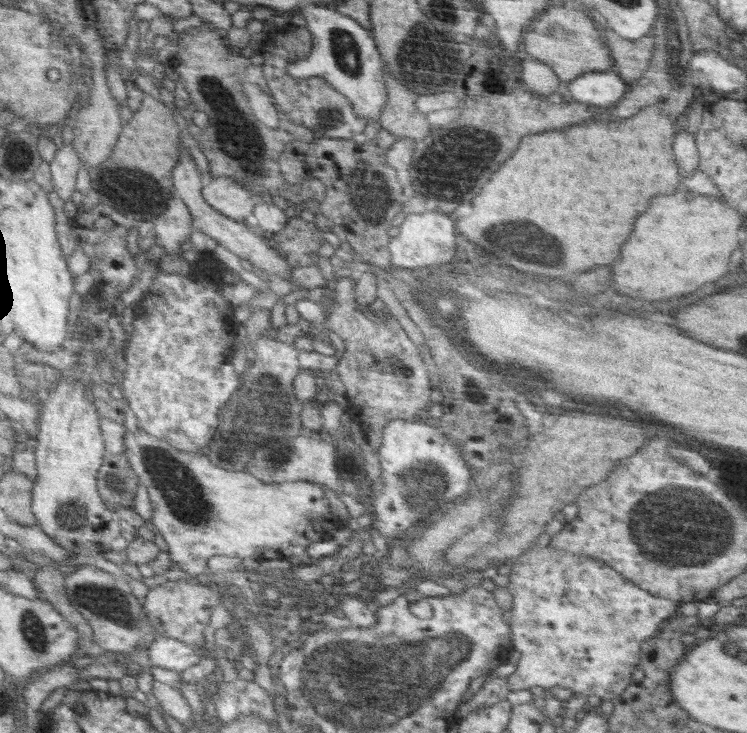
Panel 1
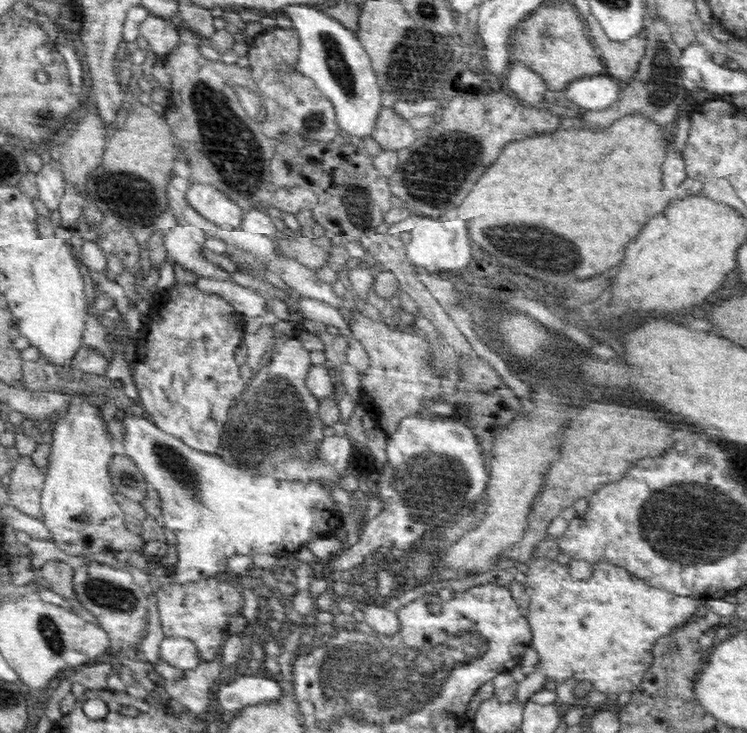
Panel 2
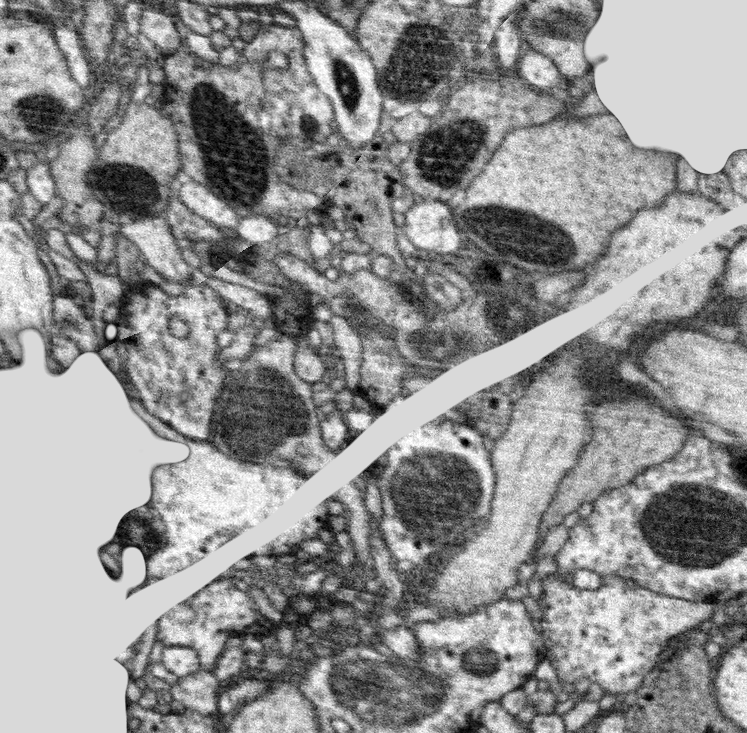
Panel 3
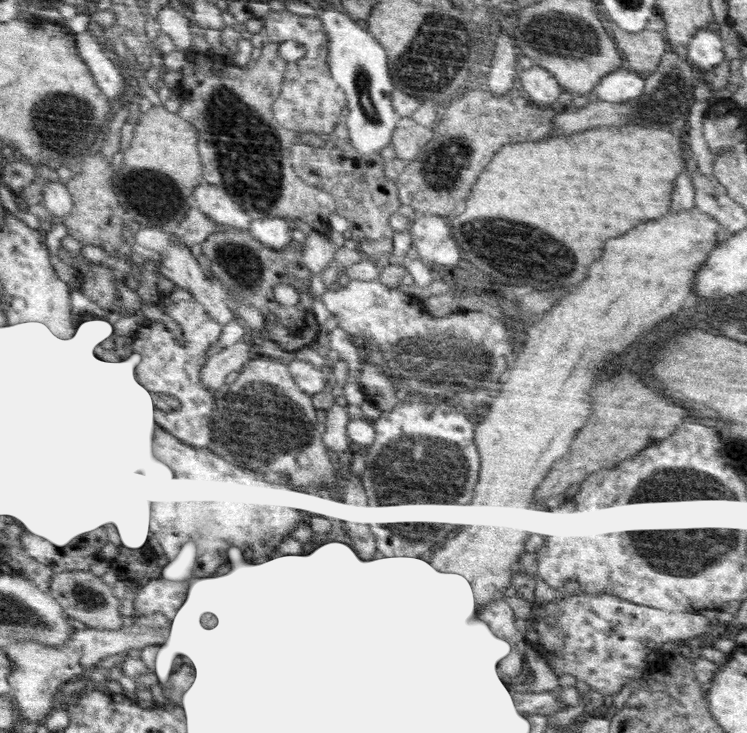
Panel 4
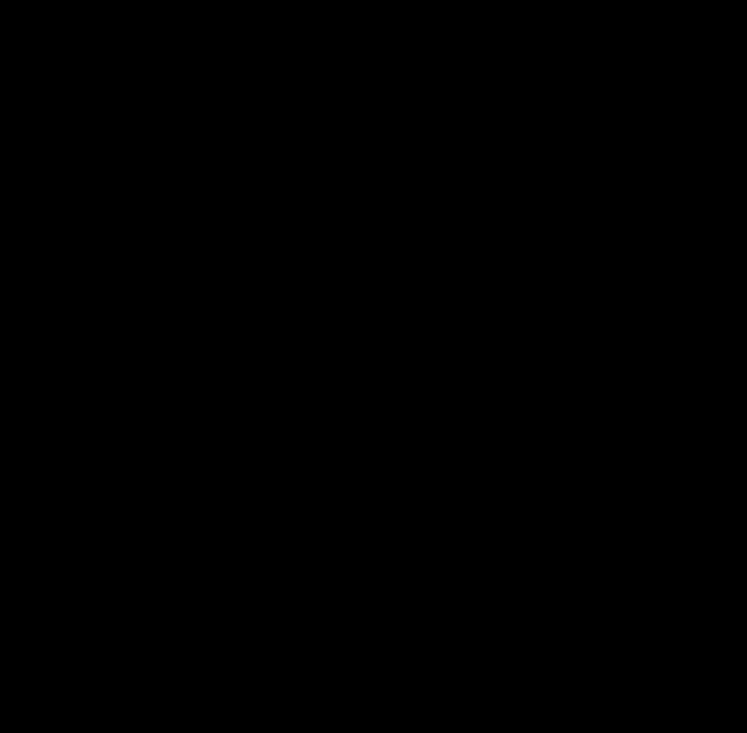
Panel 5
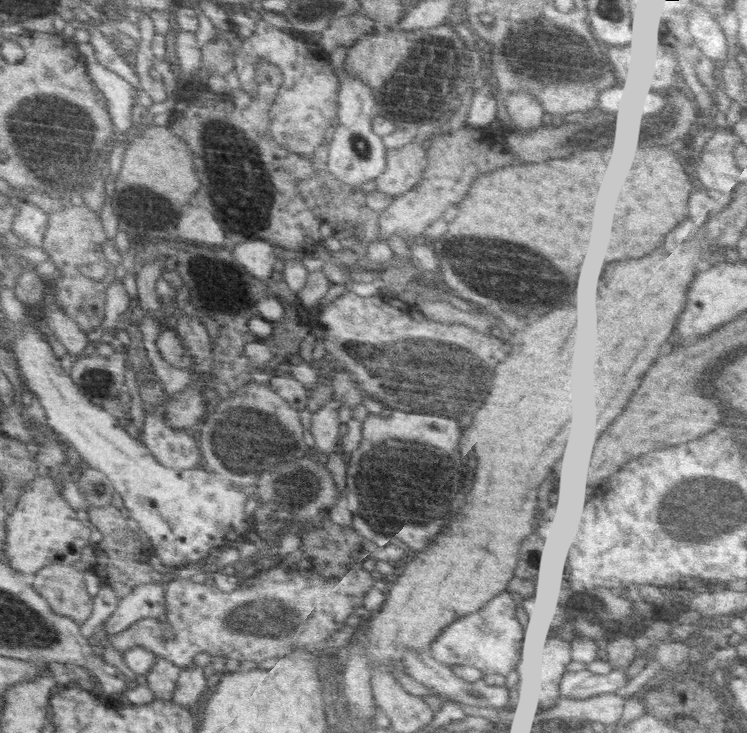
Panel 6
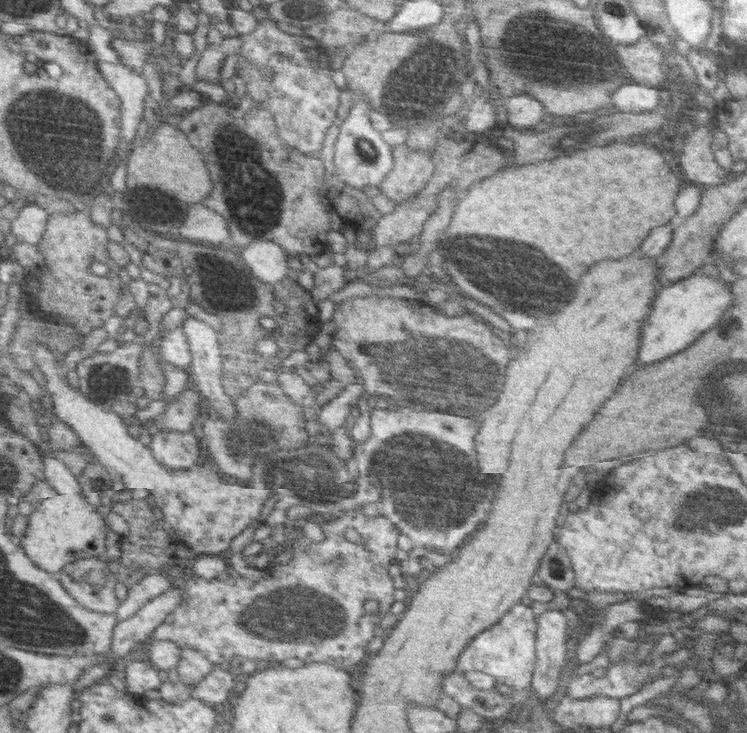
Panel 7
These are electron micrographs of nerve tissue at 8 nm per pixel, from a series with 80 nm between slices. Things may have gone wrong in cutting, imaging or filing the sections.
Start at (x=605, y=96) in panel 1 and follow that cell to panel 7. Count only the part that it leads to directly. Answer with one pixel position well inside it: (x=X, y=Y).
(x=632, y=98)

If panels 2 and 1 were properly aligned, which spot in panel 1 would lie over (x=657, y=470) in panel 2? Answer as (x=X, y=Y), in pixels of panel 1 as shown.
(x=645, y=471)

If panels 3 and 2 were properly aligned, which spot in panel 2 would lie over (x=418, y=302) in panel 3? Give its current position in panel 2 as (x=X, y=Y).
(x=431, y=321)

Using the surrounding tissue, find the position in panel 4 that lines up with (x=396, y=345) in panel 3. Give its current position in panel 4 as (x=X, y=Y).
(x=396, y=358)

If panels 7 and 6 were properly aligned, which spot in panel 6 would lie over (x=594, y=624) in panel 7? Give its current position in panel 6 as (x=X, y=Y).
(x=597, y=620)

